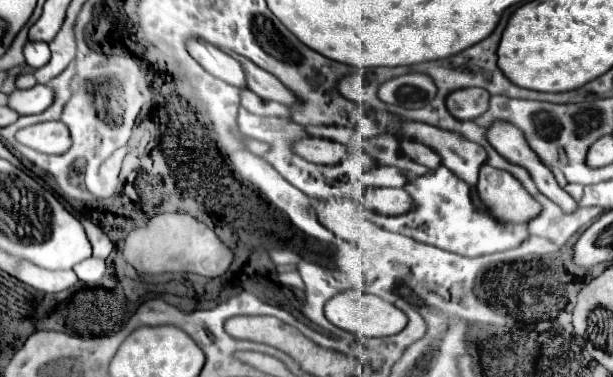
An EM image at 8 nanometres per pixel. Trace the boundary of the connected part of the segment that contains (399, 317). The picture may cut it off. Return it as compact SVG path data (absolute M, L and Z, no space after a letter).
M345 290L335 294L327 304L325 304L325 316L327 320L347 332L353 332L357 336L369 336L369 338L383 338L401 332L407 326L407 316L395 308L391 302L373 296L373 294L363 294L355 290Z

